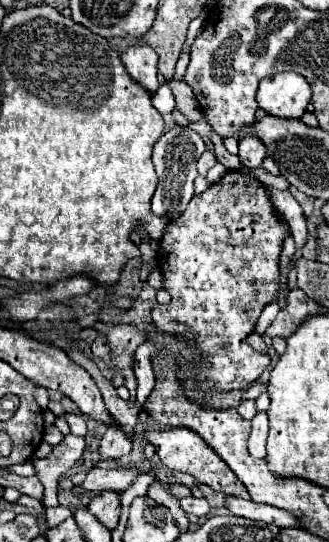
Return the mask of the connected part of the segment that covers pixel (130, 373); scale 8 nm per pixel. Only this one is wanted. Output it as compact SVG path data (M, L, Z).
M96 322L93 326L104 334L110 344L112 361L124 377L124 386L130 392L129 402L136 401L137 381L134 375L135 352L145 338L132 324L110 325Z

